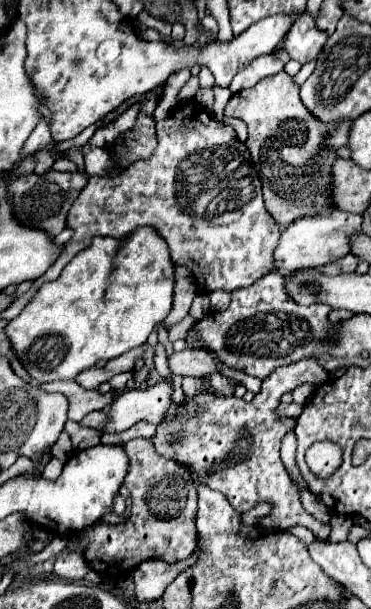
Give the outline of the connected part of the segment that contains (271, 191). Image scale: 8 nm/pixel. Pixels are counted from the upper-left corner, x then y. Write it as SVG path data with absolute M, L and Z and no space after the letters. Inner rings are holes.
M287 72L267 76L253 88L233 94L227 102L227 116L241 118L247 124L247 148L263 184L265 208L281 230L299 218L331 214L337 210L333 204L331 170L337 160L337 148L347 146L349 142L351 120L321 122L303 106L299 98L299 84L295 84ZM233 104L241 110L233 110Z

